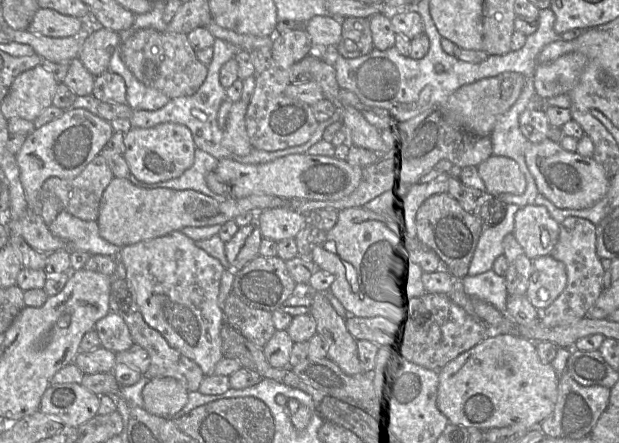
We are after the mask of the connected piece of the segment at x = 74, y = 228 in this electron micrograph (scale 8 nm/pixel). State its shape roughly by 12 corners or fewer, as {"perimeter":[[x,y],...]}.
{"perimeter":[[62,210],[48,226],[72,251],[113,258],[121,248],[96,221]]}

